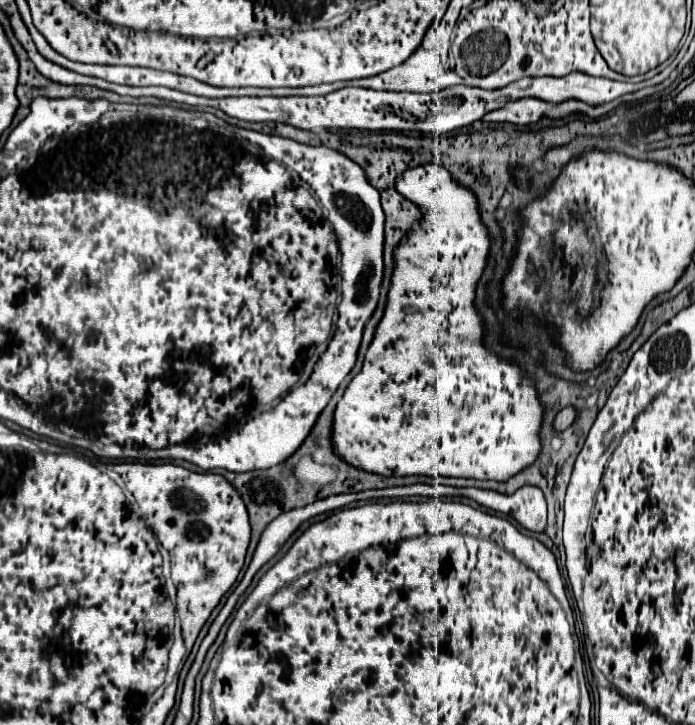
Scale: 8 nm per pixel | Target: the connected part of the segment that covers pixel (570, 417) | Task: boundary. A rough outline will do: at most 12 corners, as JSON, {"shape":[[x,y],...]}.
{"shape":[[565,407],[555,417],[555,429],[565,431],[577,417],[575,407]]}

